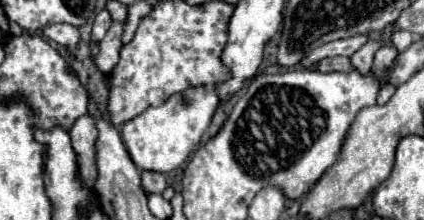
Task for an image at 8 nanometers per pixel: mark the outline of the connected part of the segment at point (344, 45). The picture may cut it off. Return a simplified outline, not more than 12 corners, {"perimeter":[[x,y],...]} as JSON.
{"perimeter":[[357,33],[331,41],[307,55],[301,65],[315,65],[319,59],[351,57],[367,43],[369,35]]}

